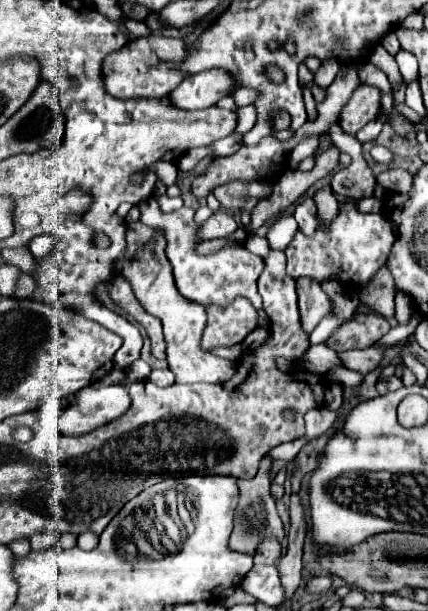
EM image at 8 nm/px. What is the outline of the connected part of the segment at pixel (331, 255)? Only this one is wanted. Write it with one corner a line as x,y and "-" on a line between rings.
355,200
339,204
339,216
327,226
327,230
323,230
321,226
323,220
319,220
319,226
313,236
305,236
301,230
297,230
295,238
285,250
287,274
295,280
301,276
309,276
317,282
333,278
347,288
365,286
379,272
379,268
387,264
387,256
391,254
393,242
397,240
397,228
393,222
389,224
383,214
359,212

